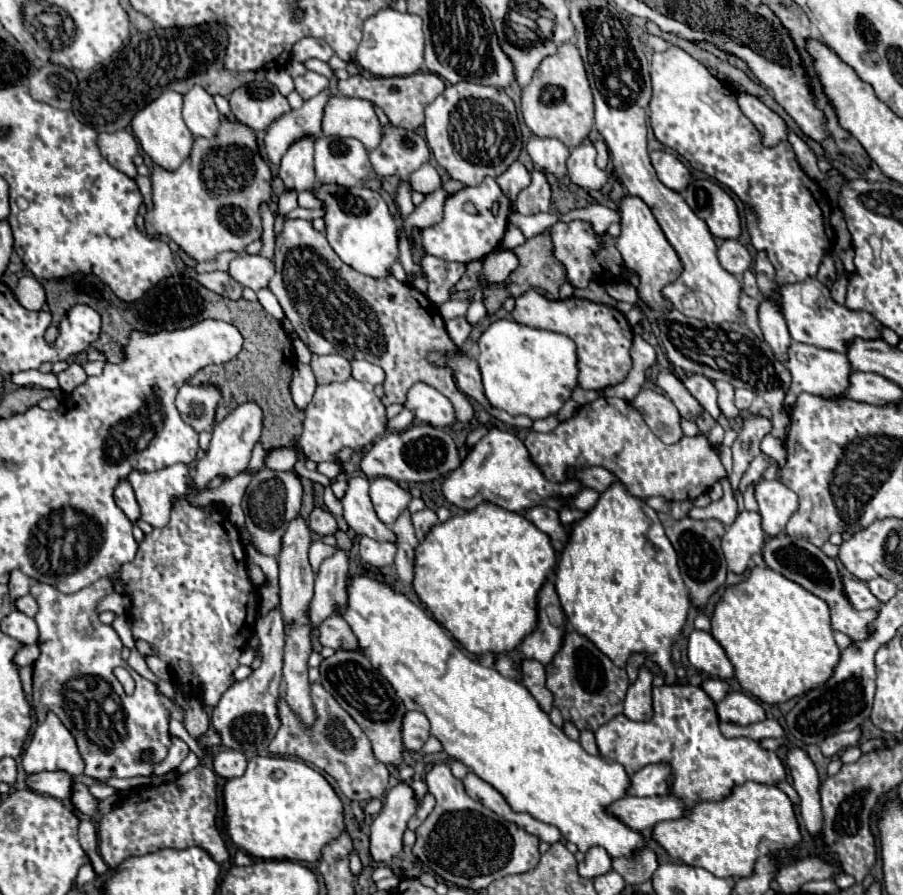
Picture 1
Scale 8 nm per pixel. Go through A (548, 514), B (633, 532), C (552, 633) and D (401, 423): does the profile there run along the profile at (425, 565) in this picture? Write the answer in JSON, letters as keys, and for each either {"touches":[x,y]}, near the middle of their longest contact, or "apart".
{"A":{"touches":[537,527]},"B":{"touches":[556,562]},"C":{"touches":[536,611]},"D":"apart"}

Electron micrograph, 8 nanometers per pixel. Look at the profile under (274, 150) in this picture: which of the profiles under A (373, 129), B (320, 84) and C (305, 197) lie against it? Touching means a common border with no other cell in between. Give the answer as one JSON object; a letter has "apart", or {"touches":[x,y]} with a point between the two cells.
{"A":{"touches":[322,113]},"B":{"touches":[318,94]},"C":"apart"}

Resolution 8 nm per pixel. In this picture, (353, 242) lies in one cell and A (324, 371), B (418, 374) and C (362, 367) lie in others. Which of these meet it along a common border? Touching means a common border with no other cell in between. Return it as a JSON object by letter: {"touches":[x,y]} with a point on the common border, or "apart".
{"A":"apart","B":{"touches":[348,264]},"C":"apart"}

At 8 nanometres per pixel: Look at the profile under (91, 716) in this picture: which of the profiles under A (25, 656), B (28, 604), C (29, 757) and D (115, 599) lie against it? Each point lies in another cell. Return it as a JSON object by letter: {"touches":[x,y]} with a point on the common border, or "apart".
{"A":{"touches":[39,653]},"B":{"touches":[37,603]},"C":{"touches":[71,736]},"D":{"touches":[99,600]}}

